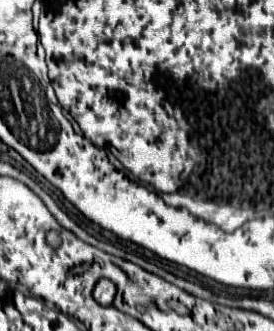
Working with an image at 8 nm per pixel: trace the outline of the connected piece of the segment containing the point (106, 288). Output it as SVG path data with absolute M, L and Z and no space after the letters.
M101 278L101 280L97 282L97 286L95 286L93 296L95 296L95 300L97 300L99 304L109 306L109 304L113 304L115 292L117 292L117 286L115 286L109 278Z

